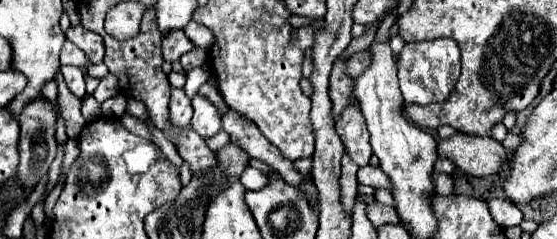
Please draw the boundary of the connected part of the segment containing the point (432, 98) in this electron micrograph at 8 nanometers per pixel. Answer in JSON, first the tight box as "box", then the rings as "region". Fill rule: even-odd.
{"box":[399,37,461,105],"region":[[[441,37],[433,41],[421,41],[421,43],[407,43],[399,55],[399,85],[401,93],[407,105],[431,105],[437,101],[445,101],[461,71],[461,51],[455,39]]]}

